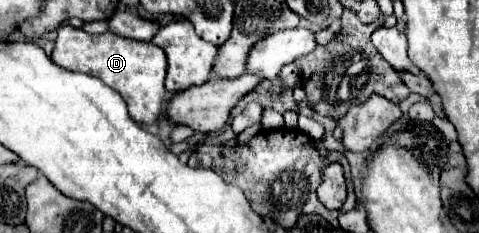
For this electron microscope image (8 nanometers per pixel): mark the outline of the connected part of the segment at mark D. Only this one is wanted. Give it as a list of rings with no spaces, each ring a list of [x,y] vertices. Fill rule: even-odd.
[[[68,24],[58,28],[56,44],[50,56],[58,66],[66,70],[84,72],[100,78],[104,84],[114,88],[126,102],[128,114],[138,124],[154,124],[164,110],[164,78],[166,78],[166,56],[162,48],[152,42],[136,42],[114,32],[86,34],[80,28]]]

